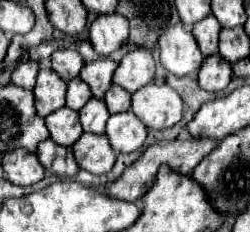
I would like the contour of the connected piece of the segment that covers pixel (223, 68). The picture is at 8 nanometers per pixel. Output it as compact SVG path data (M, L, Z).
M219 53L205 57L199 71L199 85L205 91L223 91L231 81L231 63Z

